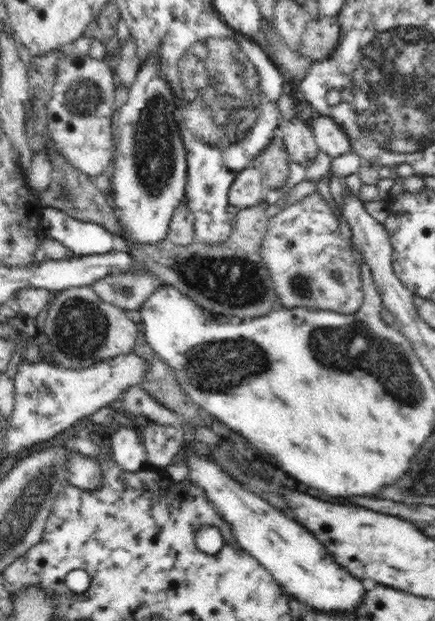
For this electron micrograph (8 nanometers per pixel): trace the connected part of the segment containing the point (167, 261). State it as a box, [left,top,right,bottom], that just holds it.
[127,200,277,319]

